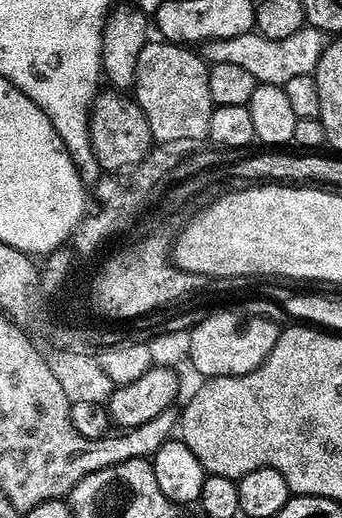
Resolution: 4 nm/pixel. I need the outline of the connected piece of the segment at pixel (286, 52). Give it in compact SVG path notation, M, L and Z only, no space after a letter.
M306 24L299 32L294 32L284 40L267 40L267 36L250 32L223 40L211 40L200 47L199 53L209 64L236 64L247 68L247 72L255 76L258 84L266 82L285 87L287 80L292 80L294 76L313 74L316 71L319 56L323 56L326 45L325 33Z

